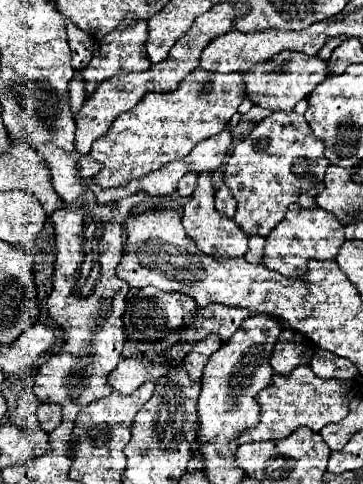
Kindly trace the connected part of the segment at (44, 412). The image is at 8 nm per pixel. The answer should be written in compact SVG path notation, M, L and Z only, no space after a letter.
M58 404L38 406L38 422L44 432L56 430L56 426L62 424L62 406L58 406Z

